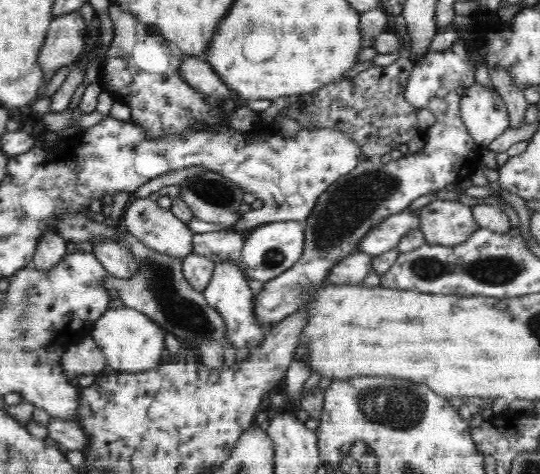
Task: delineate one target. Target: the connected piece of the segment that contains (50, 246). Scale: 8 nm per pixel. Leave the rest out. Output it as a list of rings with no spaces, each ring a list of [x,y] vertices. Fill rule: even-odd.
[[[47,230],[40,239],[33,261],[28,267],[36,270],[52,270],[67,253],[68,241],[64,240],[57,232]]]

